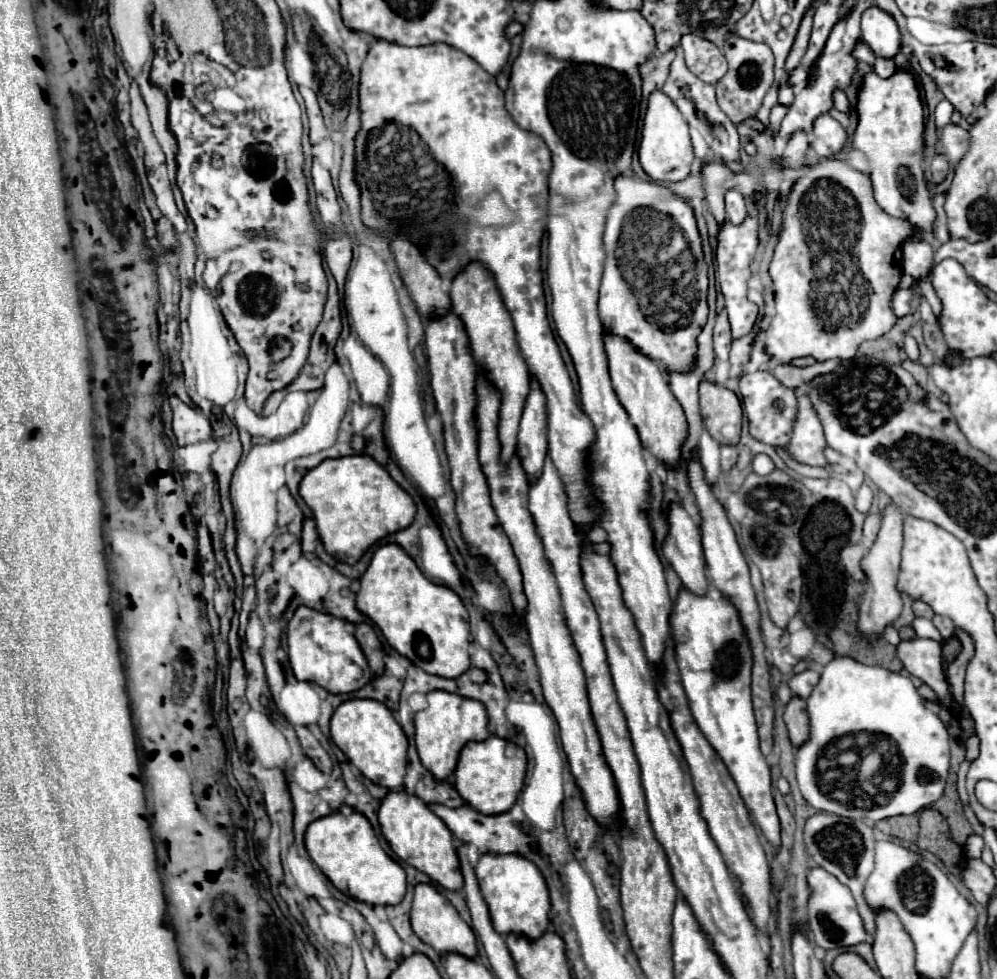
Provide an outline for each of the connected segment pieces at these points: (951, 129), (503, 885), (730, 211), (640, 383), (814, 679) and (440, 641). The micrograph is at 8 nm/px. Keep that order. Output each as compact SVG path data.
M948 124L940 134L940 144L942 144L942 150L944 150L944 156L948 158L948 162L954 166L958 164L964 154L968 152L968 146L970 146L970 136L968 136L968 130L962 130L960 126L956 124Z
M482 854L476 864L476 878L482 890L482 896L488 904L494 928L500 934L524 934L528 938L540 938L550 926L550 894L542 872L534 862L518 854Z
M732 188L732 190L726 192L724 200L726 200L726 218L728 218L732 224L740 224L740 222L746 218L746 214L748 214L746 202L744 202L742 194L740 194L736 188Z
M604 332L604 348L614 392L620 404L626 408L632 424L636 426L642 444L646 444L646 448L666 466L676 466L680 460L680 446L686 440L686 418L670 390L662 364L646 358L646 354L634 350L626 338L618 338L616 334Z
M806 670L800 674L792 674L788 678L788 686L796 696L806 700L810 696L810 692L814 690L814 686L818 684L818 678L820 678L820 674L816 670Z
M386 544L376 550L368 570L360 578L360 590L356 594L356 606L362 614L366 614L378 628L382 630L388 644L406 656L412 664L426 670L434 676L444 678L456 678L462 672L470 668L470 656L468 656L468 644L470 644L470 626L468 626L468 610L464 608L462 600L454 590L448 586L440 586L430 582L416 562L402 550L398 544Z

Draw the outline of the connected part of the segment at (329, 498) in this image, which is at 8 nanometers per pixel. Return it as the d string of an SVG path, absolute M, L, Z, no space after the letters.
M366 454L324 460L314 470L306 472L300 482L300 494L314 512L326 552L346 564L358 562L358 558L380 538L408 528L416 516L412 496Z

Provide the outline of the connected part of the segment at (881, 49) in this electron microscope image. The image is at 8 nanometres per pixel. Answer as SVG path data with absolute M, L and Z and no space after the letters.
M868 8L862 14L862 40L876 58L894 58L902 44L898 24L880 8Z

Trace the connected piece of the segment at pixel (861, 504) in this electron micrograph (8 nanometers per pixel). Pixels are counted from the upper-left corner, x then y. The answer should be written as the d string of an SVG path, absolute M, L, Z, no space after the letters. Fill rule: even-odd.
M862 484L856 494L856 508L866 514L870 512L870 506L872 506L872 488L868 484Z

